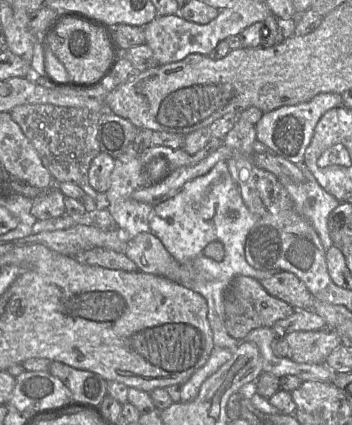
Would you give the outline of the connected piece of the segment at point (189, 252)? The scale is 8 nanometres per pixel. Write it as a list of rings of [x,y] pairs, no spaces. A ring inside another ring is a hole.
[[[226,161],[217,162],[213,168],[202,176],[198,176],[188,181],[184,186],[170,199],[154,206],[154,213],[150,217],[150,232],[152,232],[164,245],[166,250],[182,265],[192,268],[192,282],[189,287],[191,290],[199,293],[208,305],[208,321],[212,331],[214,348],[207,362],[199,368],[187,382],[182,385],[181,401],[188,402],[195,399],[198,395],[202,383],[213,373],[215,373],[224,363],[231,359],[234,349],[240,344],[240,341],[231,337],[225,328],[224,323],[224,294],[230,283],[237,276],[249,276],[258,281],[270,278],[282,270],[259,270],[252,267],[245,257],[245,243],[248,234],[257,221],[254,215],[245,205],[238,185],[233,180],[228,171]],[[236,211],[237,215],[230,217],[228,213]],[[213,241],[220,241],[224,245],[225,256],[222,261],[215,261],[204,255],[204,248]]]

